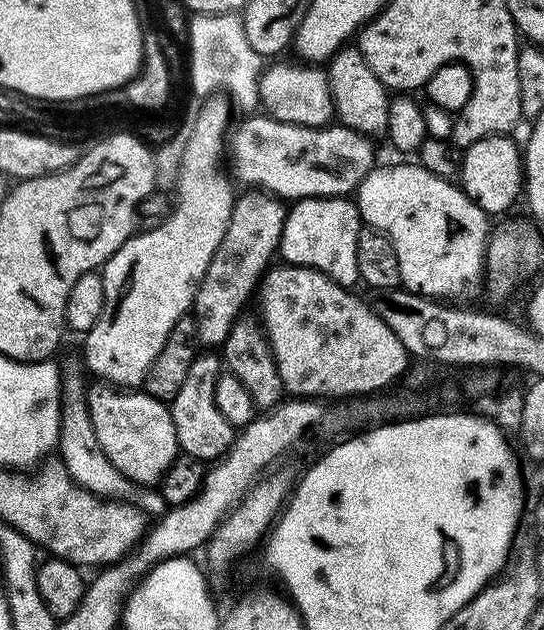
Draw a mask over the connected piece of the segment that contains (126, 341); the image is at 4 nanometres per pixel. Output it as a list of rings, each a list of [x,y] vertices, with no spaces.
[[[206,99],[202,102],[202,110],[195,123],[192,139],[184,152],[182,166],[179,169],[178,188],[174,213],[162,224],[147,228],[147,233],[135,232],[123,246],[102,265],[100,272],[104,283],[104,311],[100,311],[100,319],[84,335],[86,341],[86,357],[84,365],[94,372],[99,382],[109,383],[127,391],[141,386],[160,351],[169,342],[178,320],[191,312],[194,294],[201,283],[209,260],[212,259],[220,239],[224,239],[224,231],[228,231],[228,223],[232,219],[232,207],[236,200],[235,186],[231,178],[222,174],[218,164],[228,149],[228,130],[230,125],[230,109],[232,105],[226,99]]]

